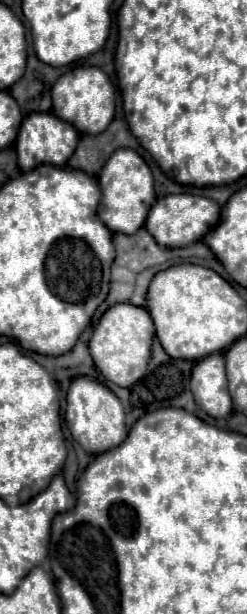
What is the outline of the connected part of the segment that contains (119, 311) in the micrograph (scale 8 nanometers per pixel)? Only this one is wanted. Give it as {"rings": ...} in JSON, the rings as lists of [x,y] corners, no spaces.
{"rings":[[[116,303],[102,315],[98,327],[90,337],[88,347],[92,353],[94,365],[108,381],[120,387],[132,387],[146,373],[152,339],[154,339],[154,323],[148,311],[132,303]]]}

